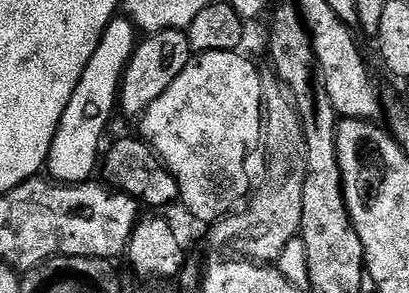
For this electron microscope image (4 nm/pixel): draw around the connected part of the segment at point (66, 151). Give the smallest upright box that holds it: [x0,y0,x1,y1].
[45,17,140,183]

